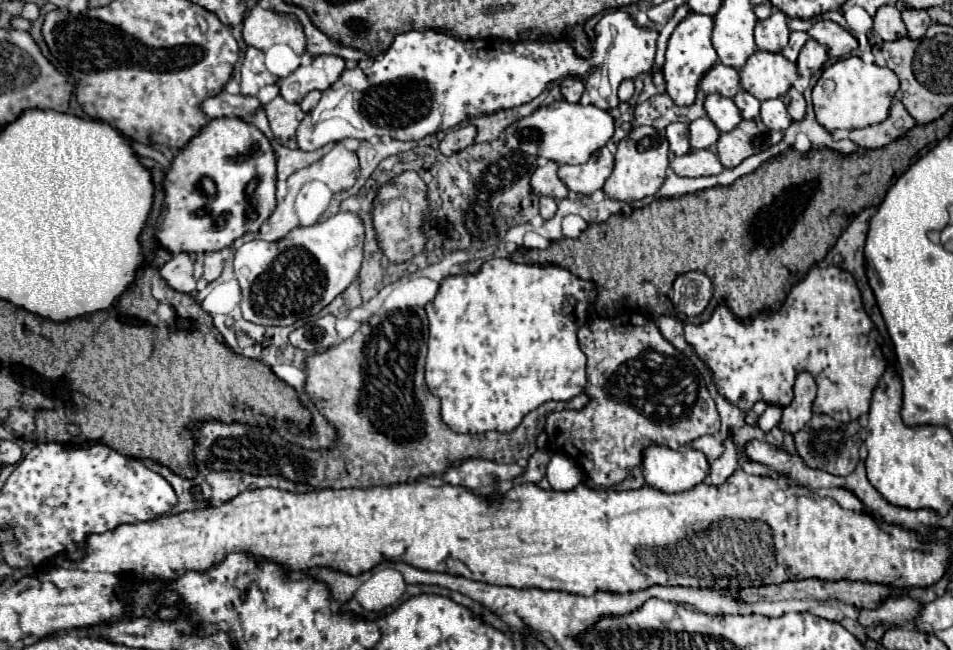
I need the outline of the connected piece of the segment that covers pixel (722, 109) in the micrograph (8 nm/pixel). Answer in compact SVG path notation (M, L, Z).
M709 94L703 102L703 108L719 132L731 132L741 122L741 114L737 112L737 106L731 98Z

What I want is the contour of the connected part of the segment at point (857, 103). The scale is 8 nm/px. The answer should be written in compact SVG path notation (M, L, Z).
M847 56L823 70L817 84L813 86L811 100L815 108L815 118L825 130L835 130L835 128L853 130L853 128L867 128L869 124L879 124L881 120L885 120L895 92L897 92L897 76L893 76L889 68L881 68L877 64L865 64L859 56Z

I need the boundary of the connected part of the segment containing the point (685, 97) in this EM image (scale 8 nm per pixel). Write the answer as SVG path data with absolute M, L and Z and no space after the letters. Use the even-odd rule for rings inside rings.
M691 12L675 28L675 32L669 38L667 54L665 54L665 66L663 66L663 76L665 76L665 84L667 84L667 94L679 106L689 106L689 104L695 102L697 80L701 80L701 76L717 62L717 52L711 46L711 32L713 32L713 18Z

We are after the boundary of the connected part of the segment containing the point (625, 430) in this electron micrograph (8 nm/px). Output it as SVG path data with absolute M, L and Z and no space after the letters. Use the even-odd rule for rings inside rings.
M627 314L611 320L595 318L591 324L579 330L579 346L587 356L585 394L589 396L589 402L583 410L551 412L547 416L545 432L549 448L569 456L597 486L609 488L621 482L631 468L641 464L641 452L649 444L665 444L667 448L679 450L705 434L719 432L721 422L715 402L691 396L693 392L707 392L701 372L683 352L673 348L673 344L669 344L661 332L657 332L651 318L645 318L643 314Z

